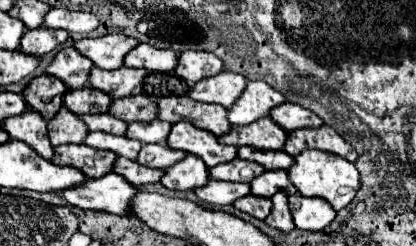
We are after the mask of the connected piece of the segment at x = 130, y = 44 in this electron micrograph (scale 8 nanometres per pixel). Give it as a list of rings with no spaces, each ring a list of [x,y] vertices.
[[[107,34],[101,38],[83,38],[79,42],[75,42],[75,48],[87,56],[89,60],[93,60],[95,66],[103,68],[103,70],[115,70],[119,66],[123,66],[125,56],[139,46],[137,38],[125,36],[125,34]]]

